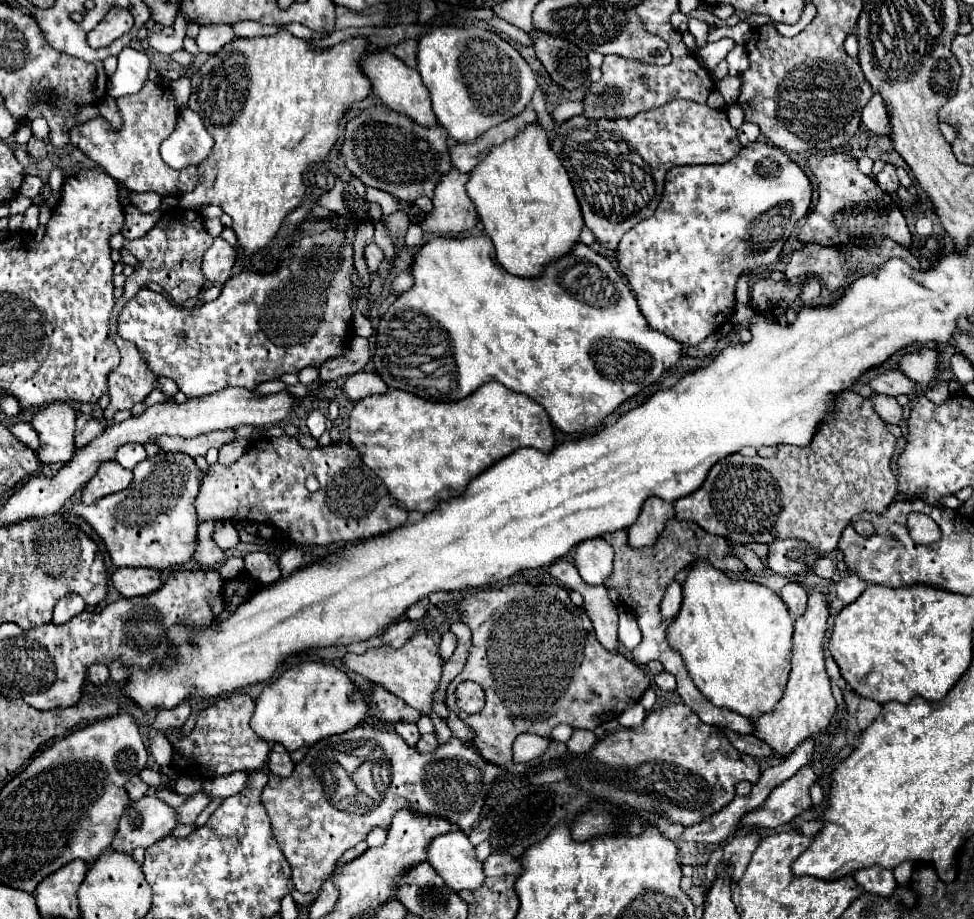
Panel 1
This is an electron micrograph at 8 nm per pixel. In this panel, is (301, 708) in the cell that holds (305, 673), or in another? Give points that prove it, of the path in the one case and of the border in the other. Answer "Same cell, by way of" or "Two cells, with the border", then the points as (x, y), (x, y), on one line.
Same cell, by way of (307, 692), (299, 698)

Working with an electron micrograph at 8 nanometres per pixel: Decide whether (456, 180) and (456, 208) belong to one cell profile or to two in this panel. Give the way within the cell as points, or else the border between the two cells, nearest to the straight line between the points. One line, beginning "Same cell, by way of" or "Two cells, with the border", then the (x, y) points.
Same cell, by way of (460, 196)

